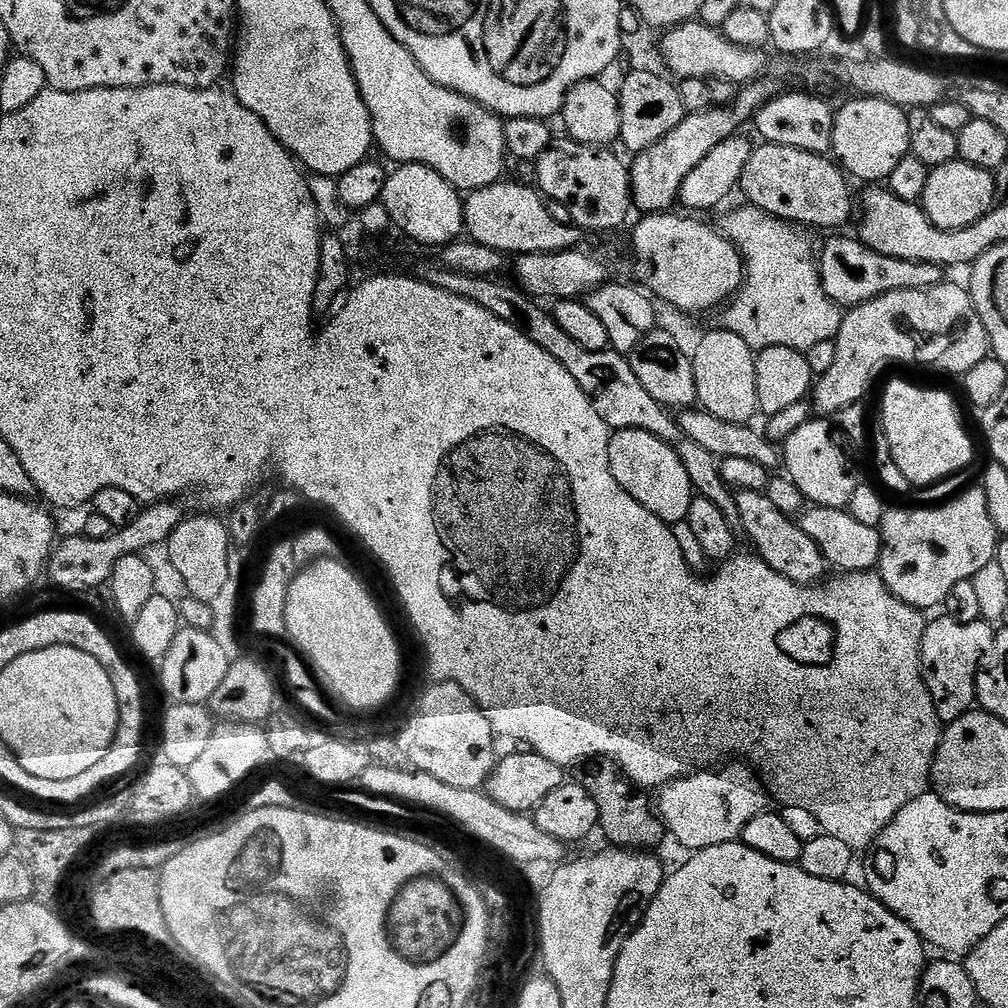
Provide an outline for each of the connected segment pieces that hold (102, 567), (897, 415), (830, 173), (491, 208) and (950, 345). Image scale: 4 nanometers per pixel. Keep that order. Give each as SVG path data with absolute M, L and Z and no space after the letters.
M171 499L157 500L141 507L136 513L136 519L128 523L124 528L117 528L106 538L90 538L83 534L68 536L59 541L48 558L46 569L47 579L52 579L60 588L96 588L99 584L107 585L112 579L112 571L116 563L126 556L147 553L150 546L162 544L172 537L172 532L178 530L178 526L186 519L186 512L176 505Z
M892 380L884 388L884 401L880 404L880 416L884 419L882 430L886 434L886 442L890 442L890 454L894 458L894 462L898 462L898 470L902 470L902 474L906 474L909 485L936 484L939 480L944 480L947 476L962 471L972 460L972 440L968 437L968 432L964 429L963 422L960 421L960 412L956 409L956 404L952 401L952 396L948 392L939 392L936 388L919 388L918 385L911 384L908 380Z
M767 142L759 145L761 148L753 150L749 156L746 156L744 160L744 169L738 174L738 188L744 191L744 196L749 205L753 208L761 208L766 214L771 216L777 216L779 220L787 220L789 224L793 226L805 226L809 224L812 228L840 228L848 219L852 216L852 188L849 177L846 175L843 168L840 167L839 163L835 159L829 158L827 155L819 152L807 152L806 150L794 150L794 146L778 146L777 144L770 144Z
M497 182L467 193L464 202L464 227L467 235L482 246L490 246L505 254L525 252L562 252L581 243L581 229L563 224L548 213L545 197L535 187Z
M936 284L933 288L896 288L893 292L884 290L878 296L865 298L861 304L849 307L843 313L835 342L834 363L826 374L818 377L810 393L811 407L820 414L835 414L843 407L863 401L883 364L929 364L940 372L949 372L960 378L990 356L986 326L982 326L982 318L978 318L969 289L959 288L956 284Z

